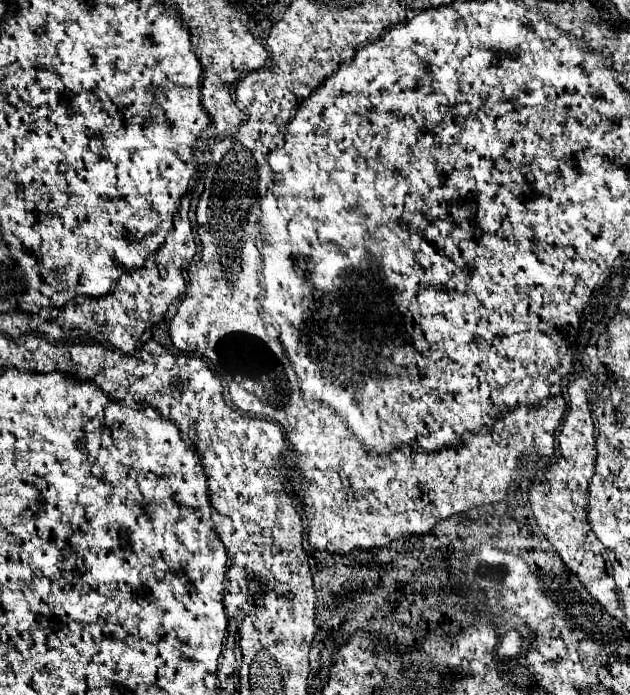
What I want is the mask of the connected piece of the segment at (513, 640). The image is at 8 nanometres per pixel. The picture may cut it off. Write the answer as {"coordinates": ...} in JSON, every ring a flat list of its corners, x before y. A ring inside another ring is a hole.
{"coordinates":[[508,627,497,648,497,655,500,658,517,657,520,654,520,645,522,645,522,637,518,629]]}

